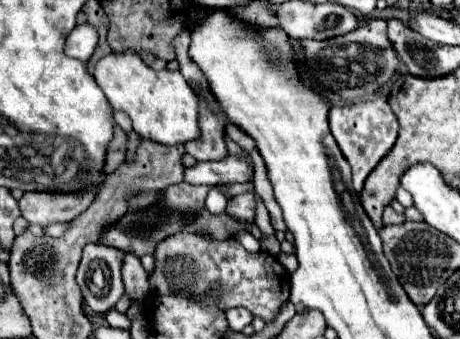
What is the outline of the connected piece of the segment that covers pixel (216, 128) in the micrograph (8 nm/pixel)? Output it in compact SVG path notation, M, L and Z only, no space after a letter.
M202 98L200 100L200 128L202 128L202 136L198 140L192 140L186 144L186 152L190 156L194 156L198 162L204 160L220 160L228 156L226 150L226 142L224 142L224 124L226 124L226 116L220 114L212 114L206 106L206 102Z

